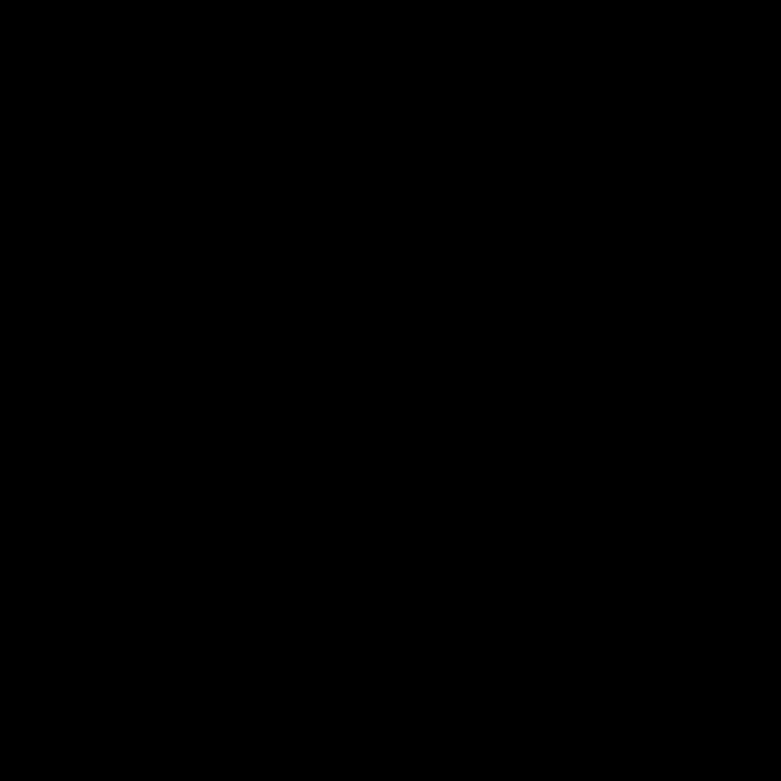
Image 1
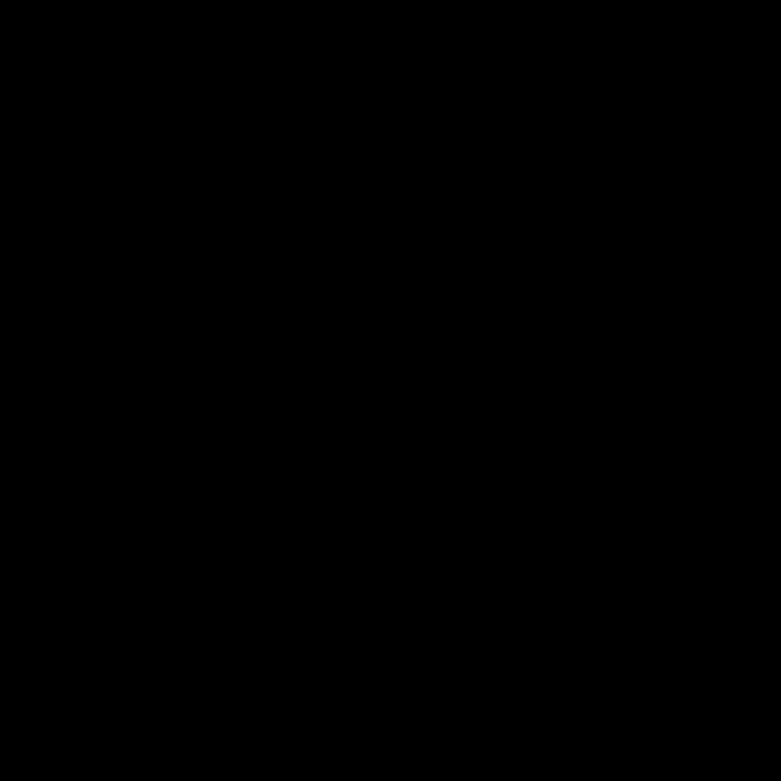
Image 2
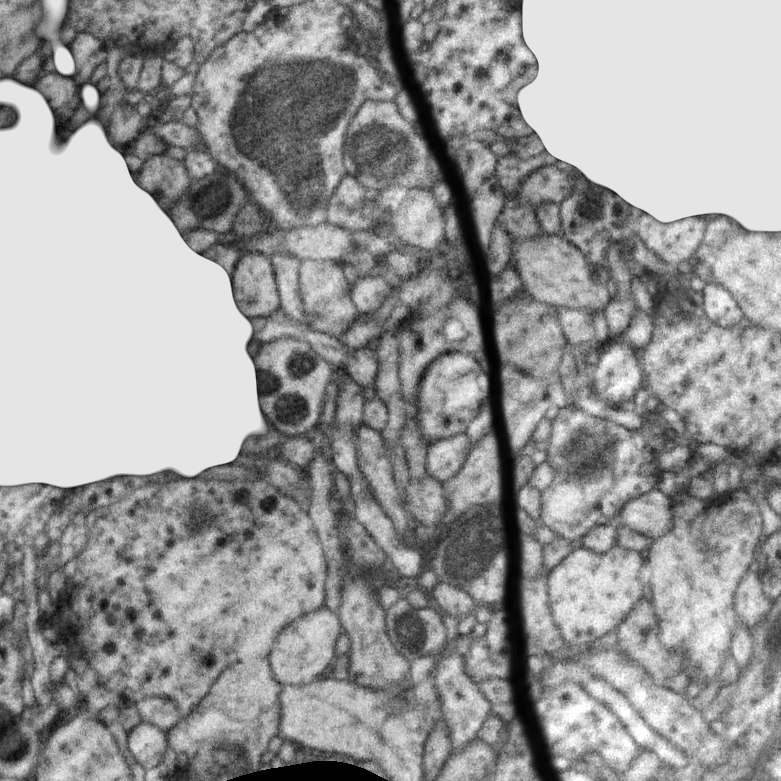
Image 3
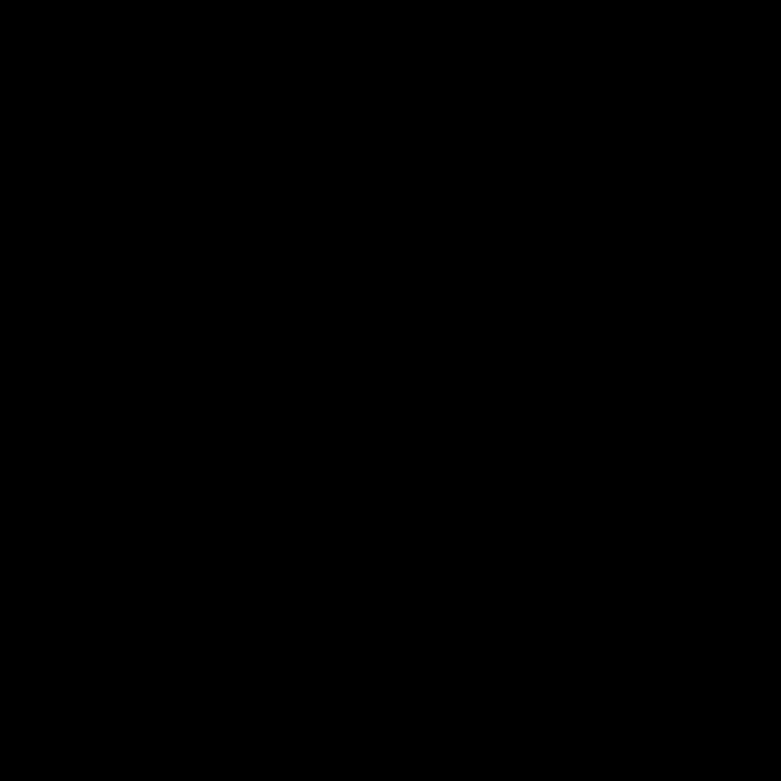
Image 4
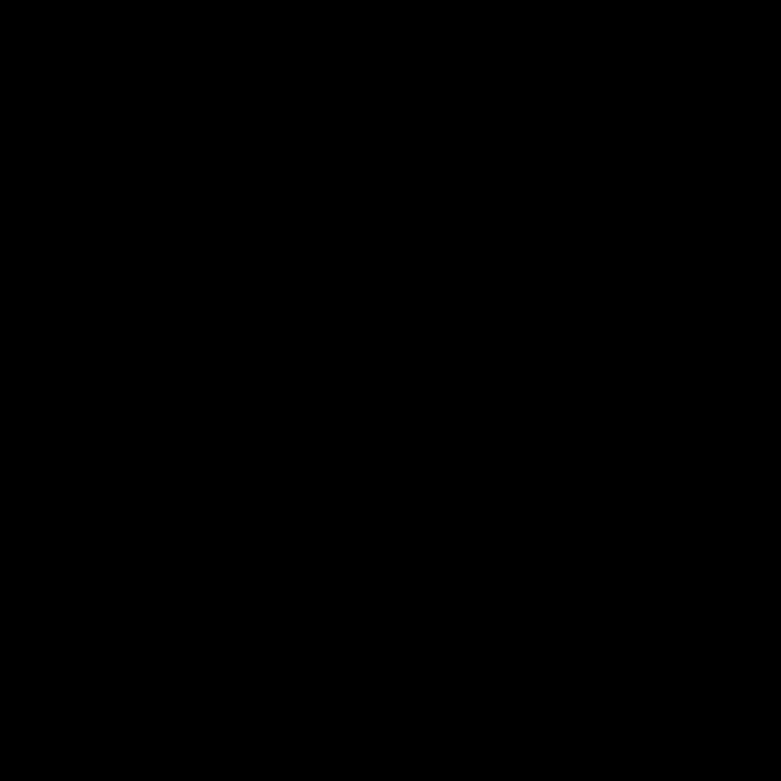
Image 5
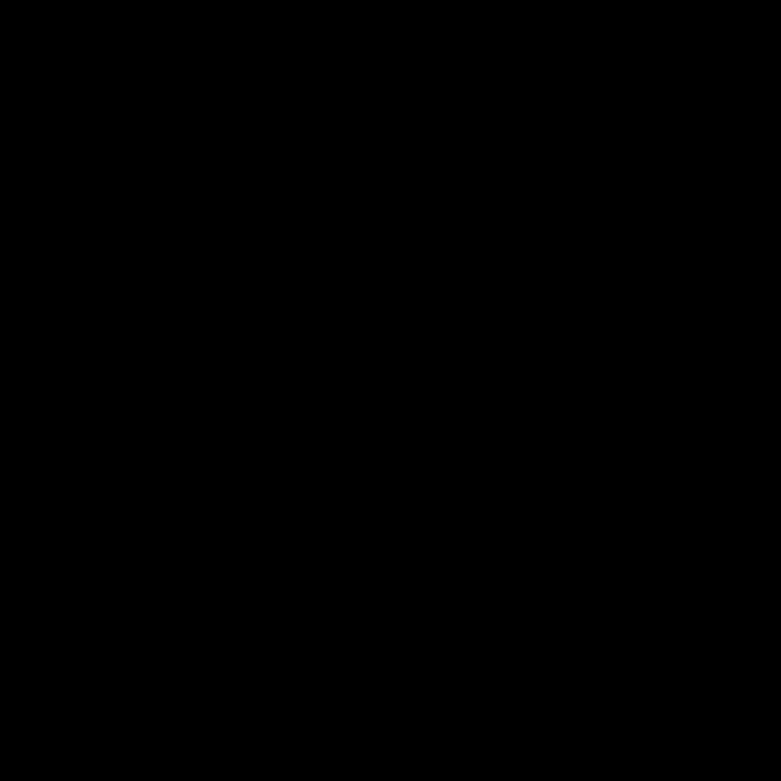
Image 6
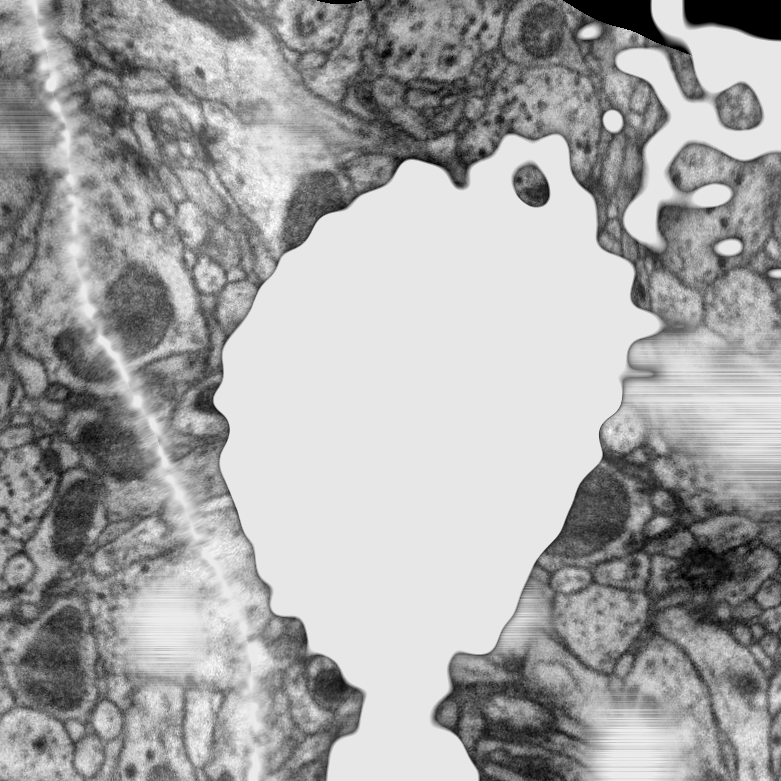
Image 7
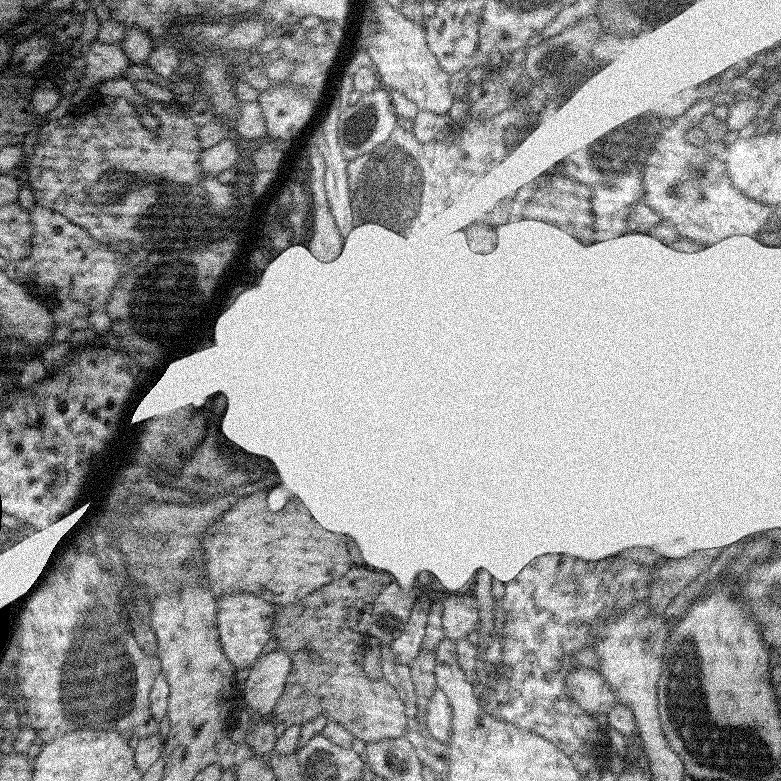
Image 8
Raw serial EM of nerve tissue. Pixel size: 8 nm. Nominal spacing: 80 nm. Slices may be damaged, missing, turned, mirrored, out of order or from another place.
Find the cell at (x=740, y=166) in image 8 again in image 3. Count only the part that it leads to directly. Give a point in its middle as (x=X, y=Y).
(x=673, y=234)

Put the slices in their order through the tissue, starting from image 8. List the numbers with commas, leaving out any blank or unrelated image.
8, 7, 3

